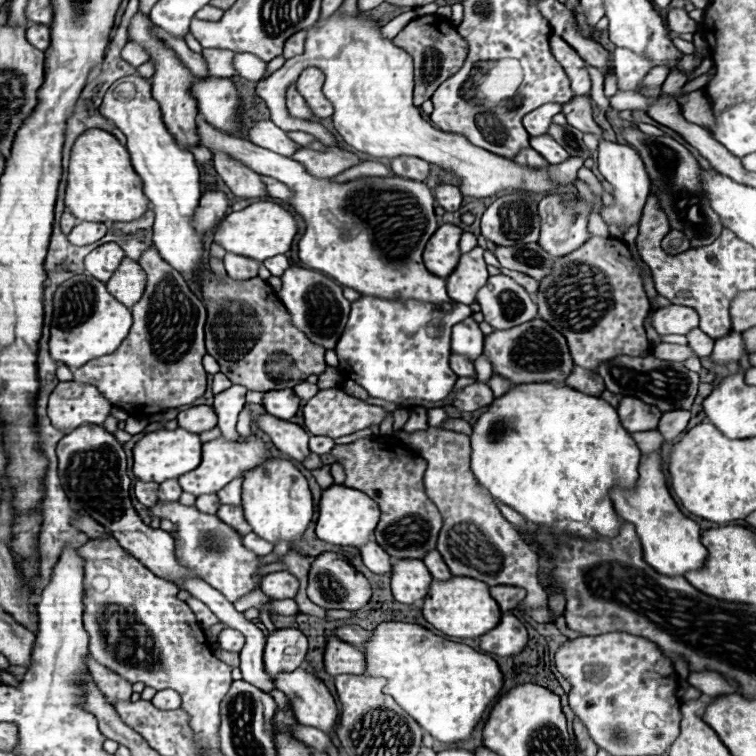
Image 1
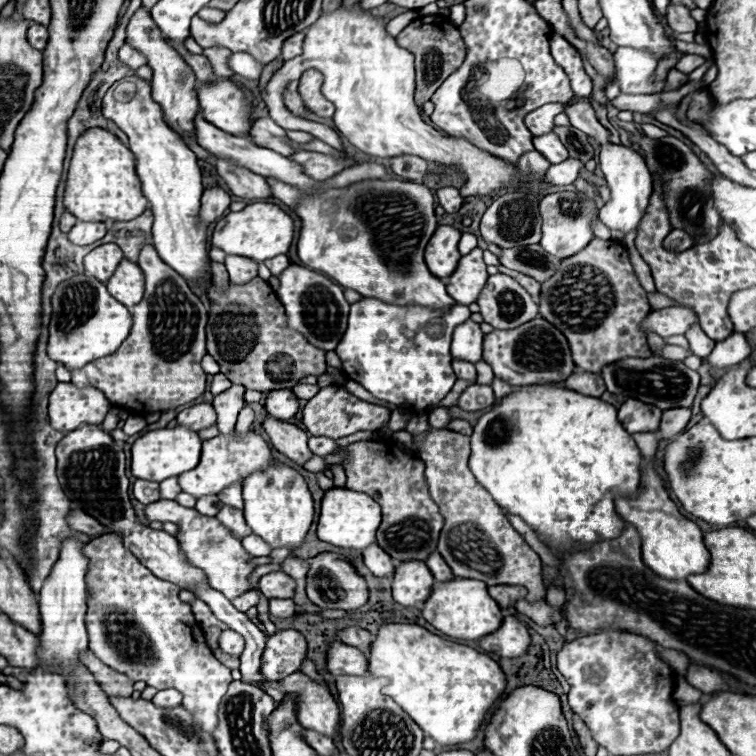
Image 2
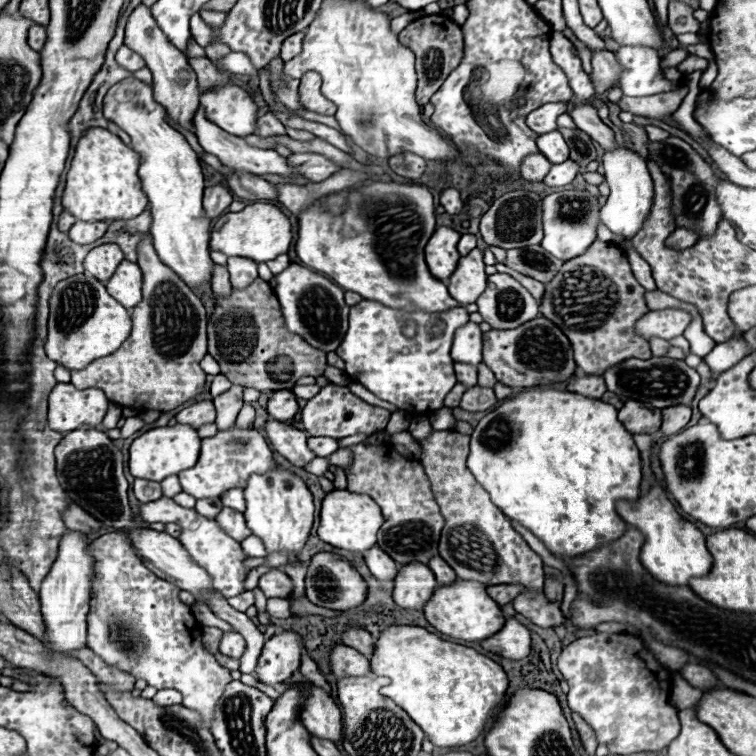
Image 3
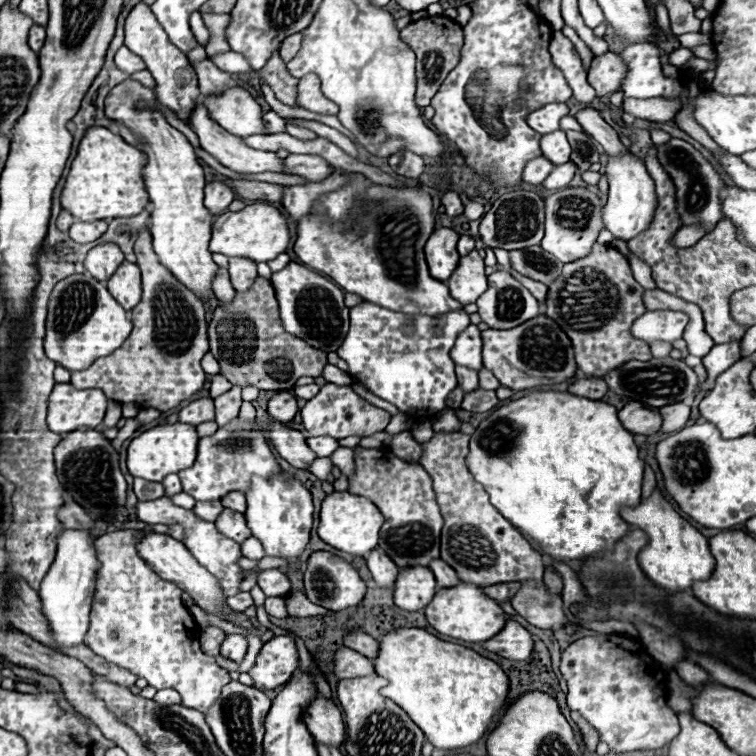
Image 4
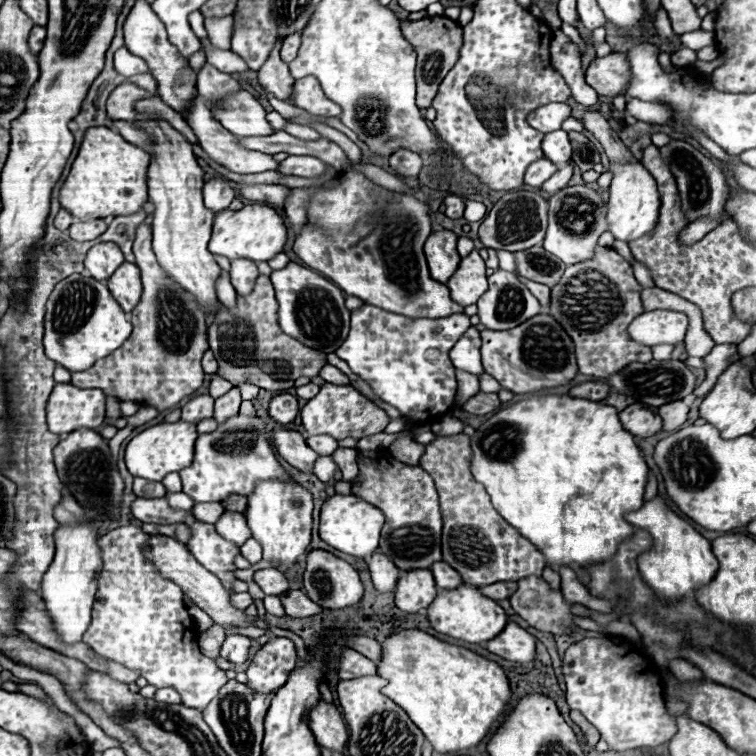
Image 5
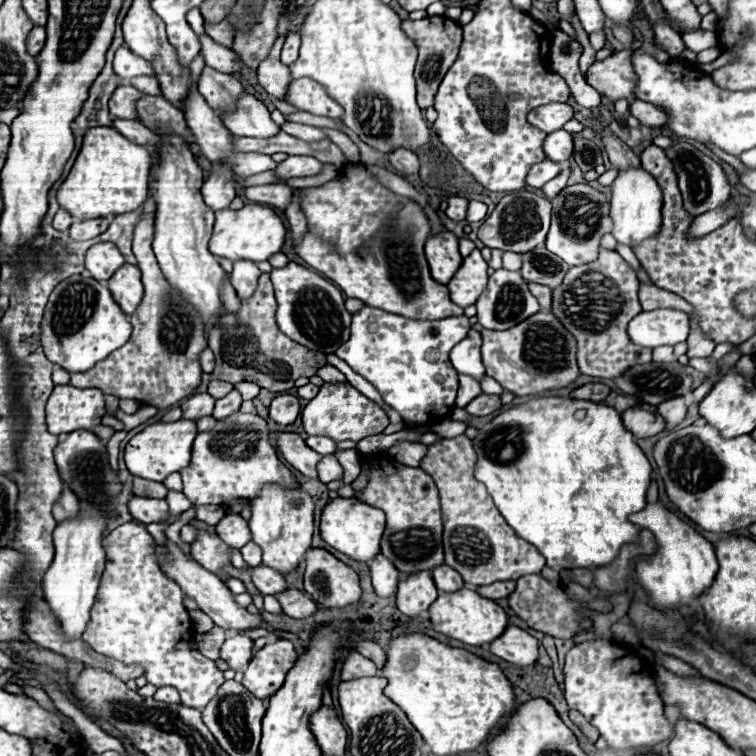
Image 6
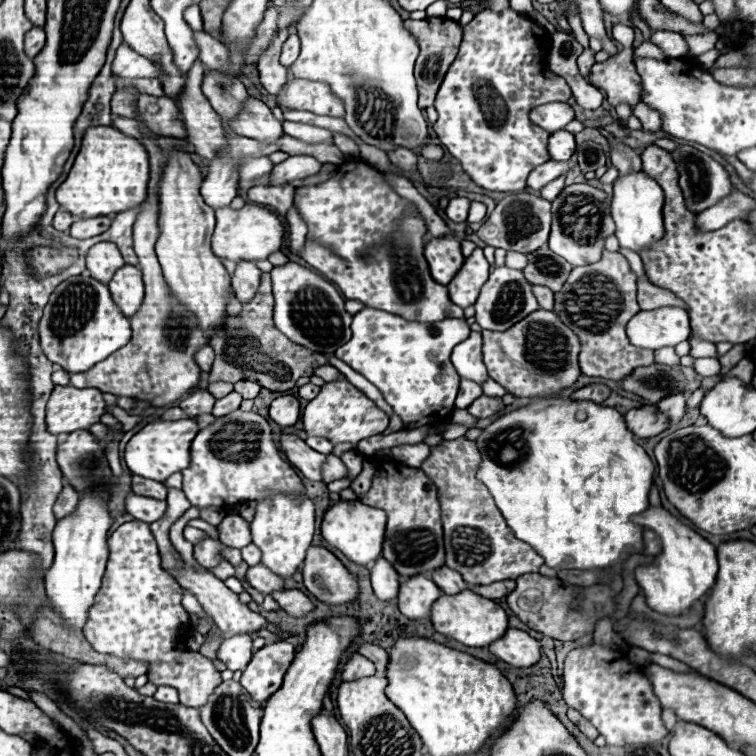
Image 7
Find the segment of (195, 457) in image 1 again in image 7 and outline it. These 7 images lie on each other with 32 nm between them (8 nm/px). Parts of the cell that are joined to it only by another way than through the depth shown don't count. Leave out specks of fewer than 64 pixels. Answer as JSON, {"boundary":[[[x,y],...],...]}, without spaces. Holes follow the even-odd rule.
{"boundary":[[[156,420],[152,424],[144,426],[126,444],[126,452],[124,452],[126,466],[136,476],[156,480],[156,482],[164,482],[170,474],[188,468],[188,464],[190,464],[190,444],[192,444],[196,434],[198,434],[198,424],[196,422],[190,422],[190,420],[174,420],[174,422]]]}

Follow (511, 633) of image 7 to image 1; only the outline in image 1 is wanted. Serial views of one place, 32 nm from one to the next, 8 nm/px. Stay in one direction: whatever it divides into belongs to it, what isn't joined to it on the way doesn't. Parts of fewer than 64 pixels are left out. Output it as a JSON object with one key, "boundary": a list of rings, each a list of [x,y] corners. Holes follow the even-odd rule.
{"boundary":[[[504,614],[500,620],[500,626],[484,638],[480,638],[480,648],[498,656],[512,656],[522,652],[522,648],[528,642],[526,626],[512,614]]]}

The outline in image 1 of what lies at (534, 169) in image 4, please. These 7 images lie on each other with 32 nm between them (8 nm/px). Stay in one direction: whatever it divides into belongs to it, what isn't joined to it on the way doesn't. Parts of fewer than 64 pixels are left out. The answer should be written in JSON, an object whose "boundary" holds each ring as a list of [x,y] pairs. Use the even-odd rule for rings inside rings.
{"boundary":[[[528,148],[528,150],[520,150],[520,154],[516,154],[514,162],[524,164],[524,166],[532,166],[532,168],[544,168],[544,166],[548,166],[548,162],[546,162],[544,158],[540,158],[540,154],[534,152],[532,148]]]}

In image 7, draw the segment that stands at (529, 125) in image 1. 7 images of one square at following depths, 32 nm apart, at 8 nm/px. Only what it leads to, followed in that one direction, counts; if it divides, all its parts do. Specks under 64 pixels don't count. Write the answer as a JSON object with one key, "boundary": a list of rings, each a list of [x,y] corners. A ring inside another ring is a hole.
{"boundary":[[[564,102],[542,104],[530,112],[530,122],[546,132],[562,130],[570,120],[574,120],[574,110]]]}

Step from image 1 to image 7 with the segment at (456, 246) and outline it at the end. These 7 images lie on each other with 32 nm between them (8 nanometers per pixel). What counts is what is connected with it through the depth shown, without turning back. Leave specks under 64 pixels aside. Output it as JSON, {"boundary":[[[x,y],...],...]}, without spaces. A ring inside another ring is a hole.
{"boundary":[[[452,234],[432,238],[426,244],[424,254],[430,264],[430,274],[438,284],[448,284],[464,262],[464,256],[460,252],[460,240],[456,240],[456,236]]]}

